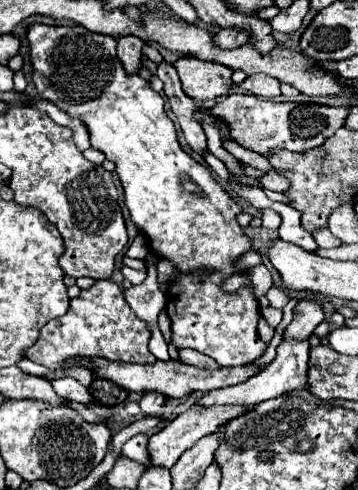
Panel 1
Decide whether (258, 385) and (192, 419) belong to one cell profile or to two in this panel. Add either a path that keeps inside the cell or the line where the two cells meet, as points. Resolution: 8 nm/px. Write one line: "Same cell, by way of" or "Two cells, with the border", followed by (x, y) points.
Two cells, with the border (198, 404), (203, 406), (226, 406), (227, 404), (253, 406)

